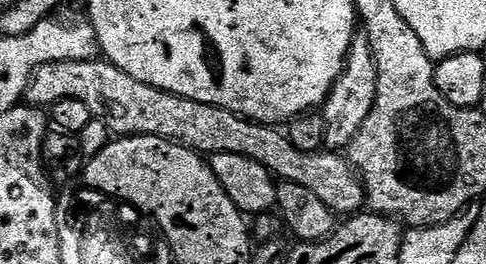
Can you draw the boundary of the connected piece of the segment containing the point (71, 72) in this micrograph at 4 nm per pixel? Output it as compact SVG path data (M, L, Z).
M107 59L91 61L56 61L47 63L34 71L29 79L29 89L24 100L34 107L52 107L63 99L79 99L79 103L87 106L94 118L107 119L110 134L123 137L162 137L176 145L185 145L194 153L212 155L226 153L227 155L243 155L247 159L255 159L255 163L263 163L274 178L281 181L299 183L299 187L307 187L322 203L327 203L331 211L338 215L356 215L366 208L365 183L353 167L348 156L337 151L320 151L304 153L299 151L289 141L288 132L280 128L263 125L260 121L250 121L248 117L240 117L226 109L214 105L195 103L191 99L183 99L179 95L171 95L167 91L159 91L147 83L139 83L139 79L131 79L119 67L115 67Z

